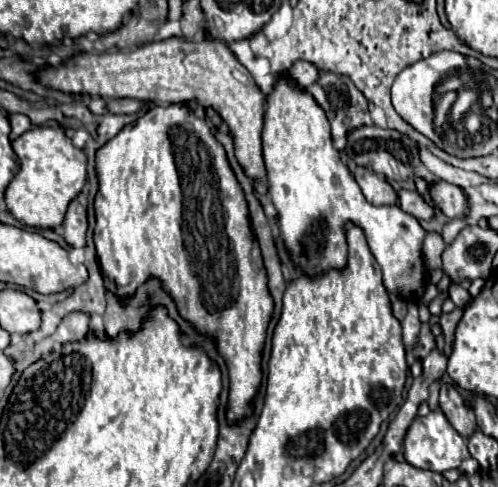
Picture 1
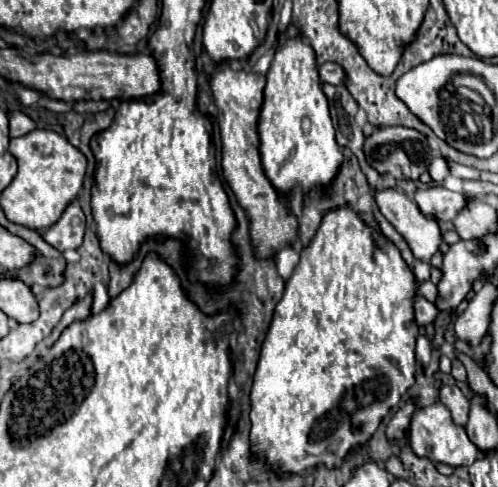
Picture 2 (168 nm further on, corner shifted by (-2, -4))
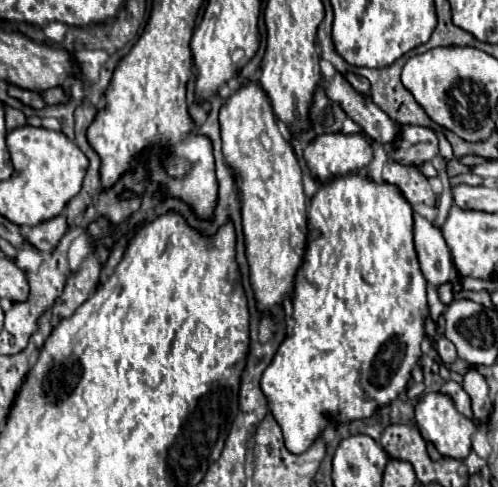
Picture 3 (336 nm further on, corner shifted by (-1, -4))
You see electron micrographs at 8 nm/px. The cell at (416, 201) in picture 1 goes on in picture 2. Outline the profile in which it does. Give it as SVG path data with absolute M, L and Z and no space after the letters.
M432 185L424 191L416 191L414 199L424 215L442 219L442 221L452 221L460 213L460 209L466 205L468 195L448 191L442 185Z

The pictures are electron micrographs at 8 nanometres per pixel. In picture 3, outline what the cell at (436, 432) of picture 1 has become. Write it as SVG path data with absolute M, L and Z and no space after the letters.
M425 393L421 397L421 401L417 403L417 407L415 407L415 423L417 423L417 429L419 429L421 437L425 441L433 443L443 457L465 459L469 455L471 443L473 443L471 439L473 439L473 435L477 431L477 425L471 419L463 417L455 409L451 397L447 397L443 393Z

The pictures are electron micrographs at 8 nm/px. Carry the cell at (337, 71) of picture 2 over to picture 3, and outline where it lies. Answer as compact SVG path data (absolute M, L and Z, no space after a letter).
M345 73L343 77L347 77L349 85L351 85L355 91L359 91L359 93L363 93L363 95L367 95L367 93L369 93L369 81L367 81L365 77L355 75L355 73Z

